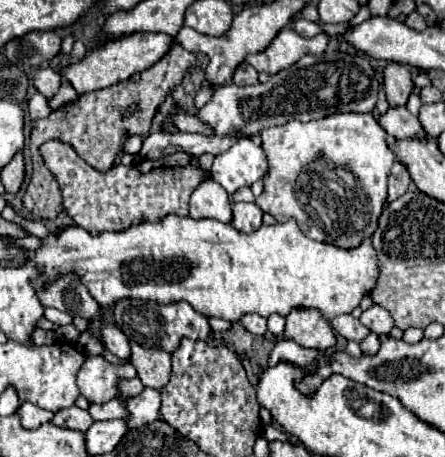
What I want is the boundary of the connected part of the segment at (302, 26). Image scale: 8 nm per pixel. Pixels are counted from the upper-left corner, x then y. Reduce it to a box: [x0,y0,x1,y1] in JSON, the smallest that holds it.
[292,18,322,38]

